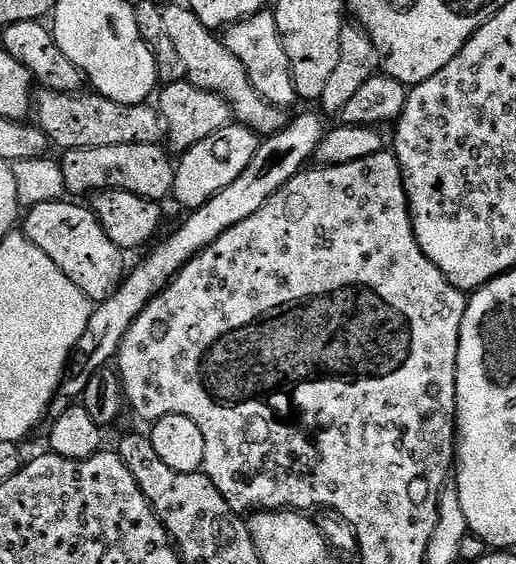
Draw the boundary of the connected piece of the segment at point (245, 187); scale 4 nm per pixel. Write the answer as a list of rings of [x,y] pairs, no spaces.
[[[319,111],[316,112],[304,112],[293,120],[291,117],[290,122],[285,123],[281,132],[261,139],[254,158],[250,158],[250,166],[246,166],[246,170],[242,170],[242,174],[238,174],[238,178],[234,178],[234,182],[230,182],[226,190],[218,190],[218,194],[214,194],[214,198],[210,198],[206,206],[191,209],[180,226],[164,241],[161,239],[133,272],[131,269],[125,275],[120,289],[109,300],[93,307],[90,322],[87,323],[85,333],[78,340],[78,346],[74,346],[68,366],[64,369],[60,388],[52,400],[50,412],[53,417],[58,417],[68,408],[73,407],[83,397],[90,378],[94,378],[98,370],[109,367],[115,361],[122,338],[126,336],[126,330],[134,326],[138,314],[142,314],[145,306],[163,292],[164,287],[198,253],[206,250],[214,242],[218,242],[218,238],[222,238],[226,230],[238,226],[238,222],[246,222],[246,218],[258,214],[258,210],[262,210],[262,206],[266,206],[266,202],[270,202],[270,198],[274,198],[274,194],[278,194],[282,186],[290,182],[290,178],[305,171],[307,164],[304,163],[315,157],[318,142],[322,142],[326,131],[326,123],[324,124],[323,120],[325,117]]]

